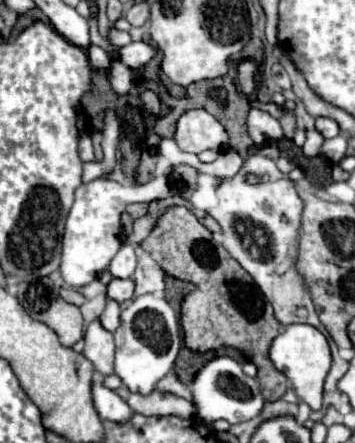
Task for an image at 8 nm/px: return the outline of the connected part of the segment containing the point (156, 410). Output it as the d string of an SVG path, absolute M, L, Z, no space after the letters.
M125 386L115 390L135 412L145 414L145 416L181 416L181 418L195 418L197 410L193 402L179 398L169 392L159 392L153 390L153 394L133 394L131 390L125 390Z

